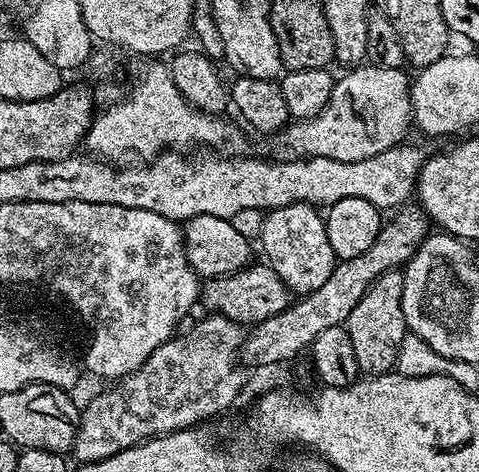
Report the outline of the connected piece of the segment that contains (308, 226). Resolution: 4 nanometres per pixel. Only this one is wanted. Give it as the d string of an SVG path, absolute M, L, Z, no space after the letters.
M294 203L266 212L258 242L263 243L262 258L267 266L275 270L281 281L285 281L288 291L299 297L312 295L321 289L321 285L329 281L329 273L333 273L337 266L333 245L329 245L325 233L325 218L320 208L309 203Z

